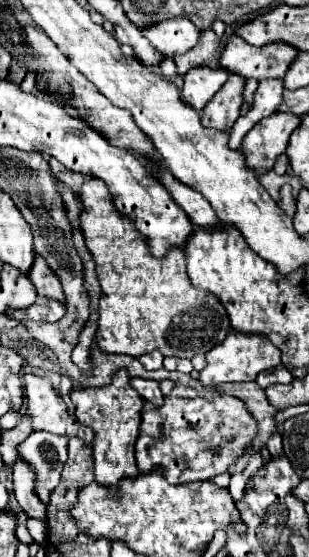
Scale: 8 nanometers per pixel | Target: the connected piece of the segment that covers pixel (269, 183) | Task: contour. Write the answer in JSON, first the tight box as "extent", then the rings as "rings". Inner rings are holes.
{"extent":[258,170,286,202],"rings":[[[270,170],[270,174],[264,174],[262,178],[258,178],[262,182],[262,186],[272,194],[272,200],[278,202],[280,200],[280,188],[286,184],[284,176],[278,176],[274,170]]]}

